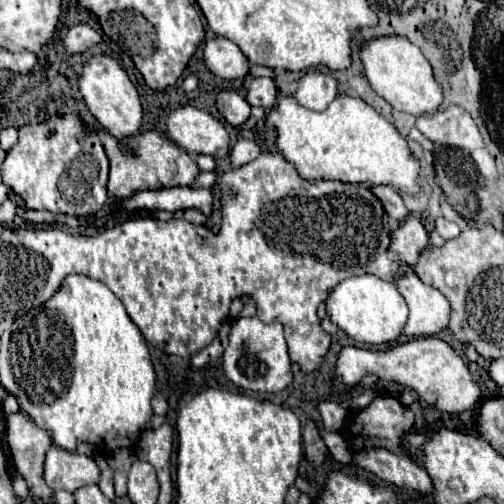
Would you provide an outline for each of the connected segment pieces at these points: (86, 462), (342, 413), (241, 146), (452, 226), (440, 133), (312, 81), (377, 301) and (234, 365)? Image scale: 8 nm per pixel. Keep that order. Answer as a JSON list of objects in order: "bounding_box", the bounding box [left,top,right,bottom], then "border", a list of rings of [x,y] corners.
[{"bounding_box":[45,446,101,492],"border":[[[53,446],[45,458],[45,480],[53,490],[75,492],[83,486],[97,484],[101,470],[89,456],[81,456]]]},{"bounding_box":[319,402,349,432],"border":[[[321,402],[319,406],[321,418],[323,418],[323,428],[327,432],[339,432],[341,426],[345,424],[345,420],[349,418],[349,410],[339,406],[337,402]]]},{"bounding_box":[229,138,261,168],"border":[[[239,138],[235,142],[235,146],[231,148],[229,152],[229,158],[231,158],[231,166],[233,168],[239,168],[247,162],[253,162],[257,156],[261,154],[261,148],[255,140],[247,140],[247,138]]]},{"bounding_box":[435,218,461,240],"border":[[[437,218],[437,220],[435,220],[435,230],[443,236],[443,240],[451,240],[451,238],[455,238],[455,236],[461,232],[459,224],[449,222],[449,220],[445,220],[445,218]]]},{"bounding_box":[415,106,481,148],"border":[[[449,106],[429,116],[419,116],[415,122],[417,130],[439,146],[461,146],[461,148],[481,148],[481,134],[469,116],[459,106]]]},{"bounding_box":[297,70,337,110],"border":[[[309,70],[297,88],[297,100],[309,110],[325,110],[337,96],[337,80],[321,70]]]},{"bounding_box":[325,274,407,346],"border":[[[371,274],[345,278],[335,288],[331,288],[325,298],[325,312],[329,320],[347,336],[371,346],[395,342],[401,336],[407,322],[407,304],[403,296],[397,292],[395,284]]]},{"bounding_box":[221,316,293,392],"border":[[[257,316],[237,318],[231,328],[229,344],[223,354],[221,370],[225,370],[225,376],[243,390],[251,390],[251,392],[285,390],[293,382],[293,372],[287,354],[287,342],[283,338],[283,326],[279,322],[265,324]]]}]

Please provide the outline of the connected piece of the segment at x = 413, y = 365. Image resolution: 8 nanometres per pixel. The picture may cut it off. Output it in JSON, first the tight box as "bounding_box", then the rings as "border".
{"bounding_box":[331,336,481,414],"border":[[[423,336],[419,340],[411,340],[409,344],[397,344],[389,350],[367,350],[345,346],[335,362],[335,376],[331,380],[331,392],[337,394],[339,384],[355,388],[365,376],[377,376],[377,384],[389,386],[397,384],[401,388],[413,388],[421,400],[427,402],[429,408],[437,412],[458,414],[474,409],[481,398],[481,387],[476,381],[465,362],[455,354],[455,350],[435,336]]]}

